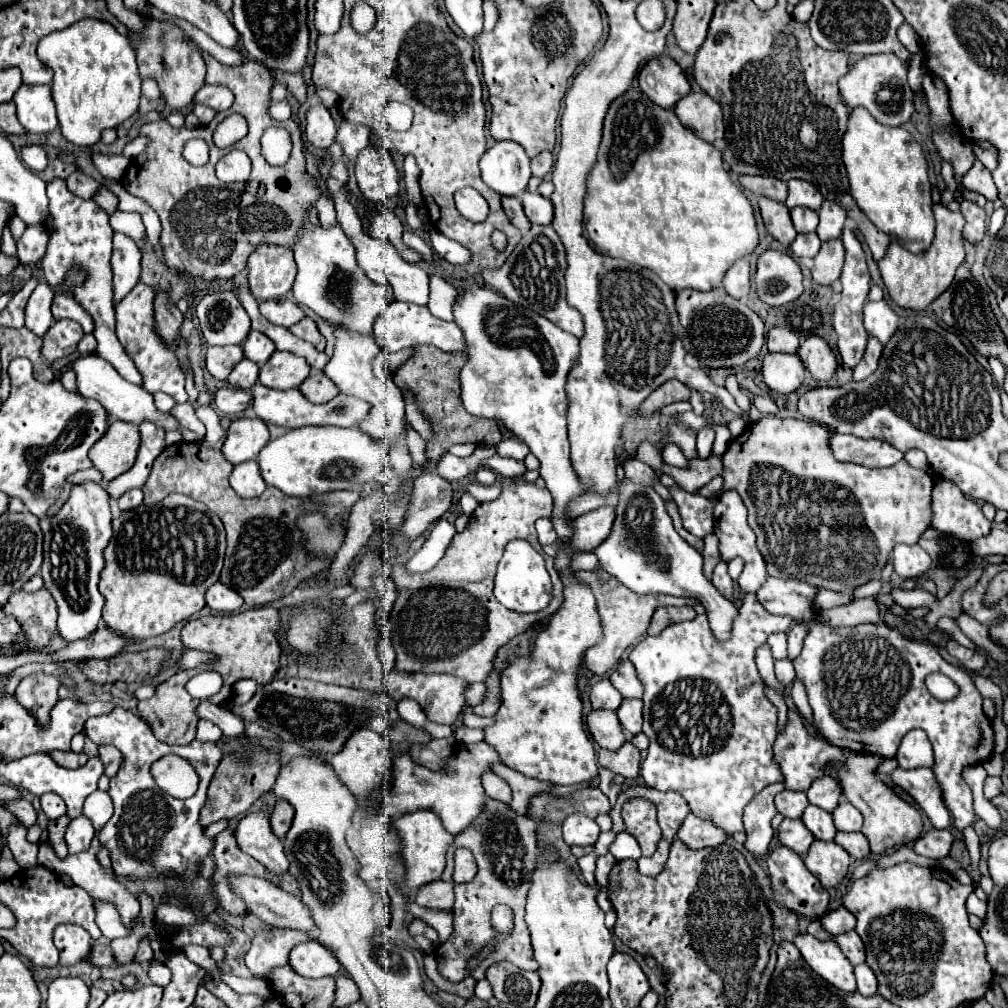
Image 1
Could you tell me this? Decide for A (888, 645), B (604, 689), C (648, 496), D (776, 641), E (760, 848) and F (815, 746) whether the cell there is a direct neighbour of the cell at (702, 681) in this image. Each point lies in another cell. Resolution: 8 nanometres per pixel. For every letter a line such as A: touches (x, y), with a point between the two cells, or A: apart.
A: touches (771, 612)
B: apart
C: touches (712, 630)
D: touches (775, 632)
E: touches (753, 797)
F: touches (774, 759)

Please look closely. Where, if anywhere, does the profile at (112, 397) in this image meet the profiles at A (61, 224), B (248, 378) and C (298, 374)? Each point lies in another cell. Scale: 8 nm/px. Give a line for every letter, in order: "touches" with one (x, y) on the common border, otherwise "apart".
A: touches (116, 370)
B: apart
C: apart

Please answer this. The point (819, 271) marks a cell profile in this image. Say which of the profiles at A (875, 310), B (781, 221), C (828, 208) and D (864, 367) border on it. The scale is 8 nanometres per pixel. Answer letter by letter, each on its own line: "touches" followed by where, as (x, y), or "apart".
A: apart
B: apart
C: touches (831, 239)
D: apart

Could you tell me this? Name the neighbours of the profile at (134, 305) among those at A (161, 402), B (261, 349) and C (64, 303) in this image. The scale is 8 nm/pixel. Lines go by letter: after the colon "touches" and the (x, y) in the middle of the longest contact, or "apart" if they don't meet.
A: touches (166, 394)
B: apart
C: apart

